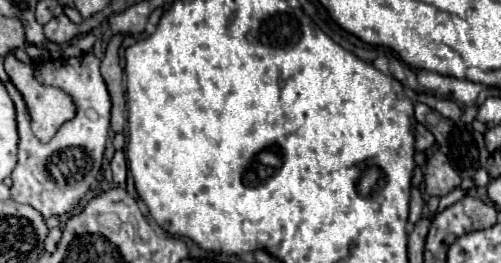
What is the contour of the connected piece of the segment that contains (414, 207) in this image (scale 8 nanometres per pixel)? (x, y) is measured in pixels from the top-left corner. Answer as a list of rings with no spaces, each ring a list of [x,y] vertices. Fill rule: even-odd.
[[[412,188],[412,200],[410,200],[410,216],[422,216],[422,206],[424,206],[424,200],[422,200],[422,194],[418,188]]]

